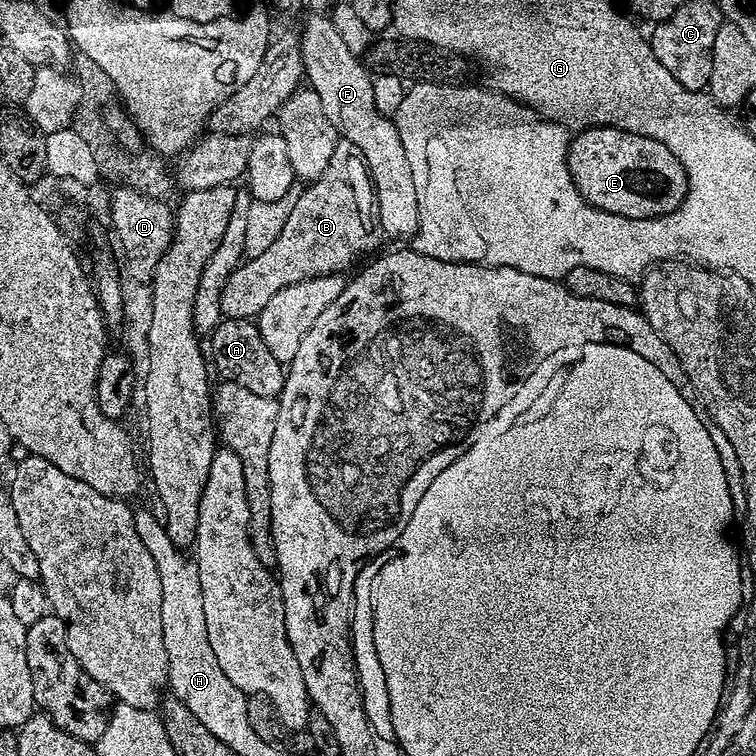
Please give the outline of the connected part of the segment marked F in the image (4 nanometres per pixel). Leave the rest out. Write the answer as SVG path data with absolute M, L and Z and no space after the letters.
M316 12L313 16L308 16L304 20L304 25L298 28L298 35L300 37L300 49L302 50L302 62L304 63L304 74L307 83L318 94L318 98L322 98L322 110L326 110L326 118L330 118L330 122L335 126L337 133L343 139L354 142L354 146L358 146L358 150L362 150L364 161L368 167L368 174L372 178L372 186L376 189L376 205L378 206L378 214L380 215L380 230L385 237L393 236L396 240L407 241L409 238L416 235L416 231L420 228L418 222L418 190L414 186L414 174L410 174L410 162L406 158L406 150L402 150L402 138L398 138L398 130L395 123L391 119L388 120L382 113L376 109L376 88L372 85L373 77L370 75L369 69L362 63L361 57L353 52L351 46L342 38L342 34L338 34L338 26L334 26L331 15Z

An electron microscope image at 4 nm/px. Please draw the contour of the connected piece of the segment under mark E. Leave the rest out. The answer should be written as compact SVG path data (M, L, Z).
M588 126L577 132L580 133L576 137L573 135L568 145L568 169L580 197L592 208L645 220L670 214L684 201L688 193L686 170L682 170L682 162L678 162L678 158L674 158L674 154L666 150L662 142L654 142L654 138L646 138L642 134L630 134L626 128Z

